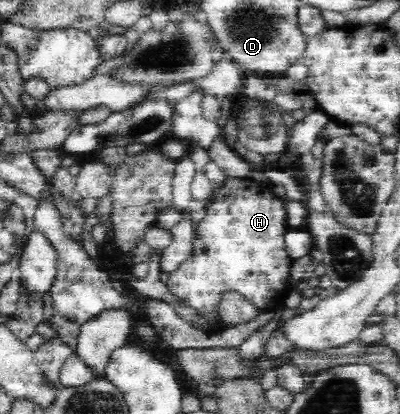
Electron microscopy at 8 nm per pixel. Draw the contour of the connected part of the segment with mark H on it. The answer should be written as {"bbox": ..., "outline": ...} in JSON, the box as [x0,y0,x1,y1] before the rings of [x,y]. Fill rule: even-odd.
{"bbox":[166,176,292,321],"outline":[[[224,176],[224,180],[211,181],[211,193],[206,199],[206,213],[192,226],[192,248],[190,254],[170,272],[166,283],[173,294],[188,302],[197,310],[204,312],[214,321],[218,320],[214,304],[218,296],[226,290],[236,290],[245,300],[252,302],[261,311],[270,311],[284,307],[289,296],[286,289],[286,278],[290,274],[292,260],[284,251],[284,234],[288,231],[284,218],[282,201],[269,190],[265,183],[252,180],[250,177]]]}

